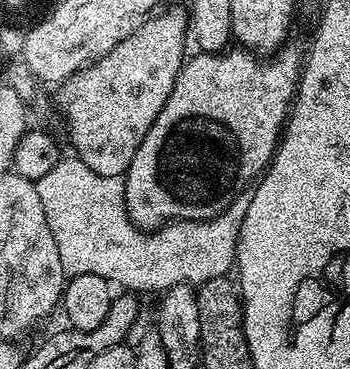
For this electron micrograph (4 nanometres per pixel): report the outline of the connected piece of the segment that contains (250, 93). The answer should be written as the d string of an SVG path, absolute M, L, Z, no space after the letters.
M294 42L284 44L278 52L274 53L273 58L264 60L257 58L256 53L249 52L242 46L231 46L222 52L200 51L192 60L190 57L177 74L177 82L173 86L173 94L169 94L169 102L161 106L161 114L157 114L153 126L149 126L149 134L145 134L141 146L137 146L137 154L133 154L131 164L127 167L123 180L123 197L127 203L127 213L133 223L138 228L154 230L173 220L212 220L215 216L220 216L244 190L250 189L271 163L271 158L278 147L281 131L297 91L299 74L303 71L304 59L304 49L302 47L299 49Z

